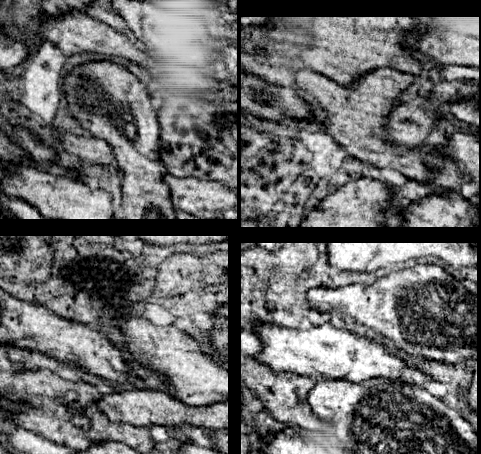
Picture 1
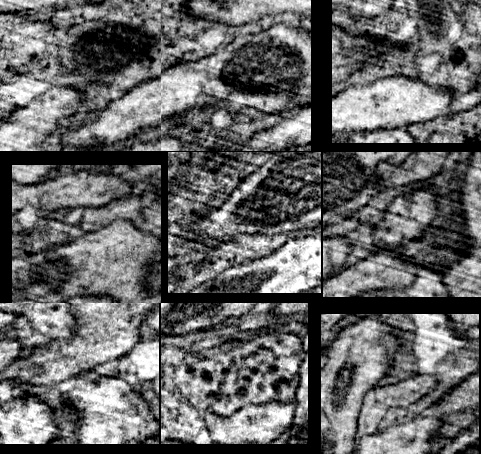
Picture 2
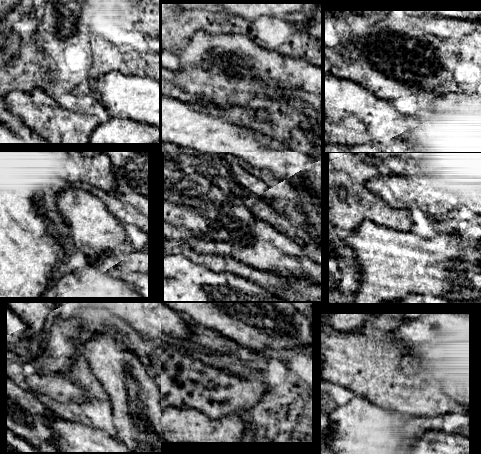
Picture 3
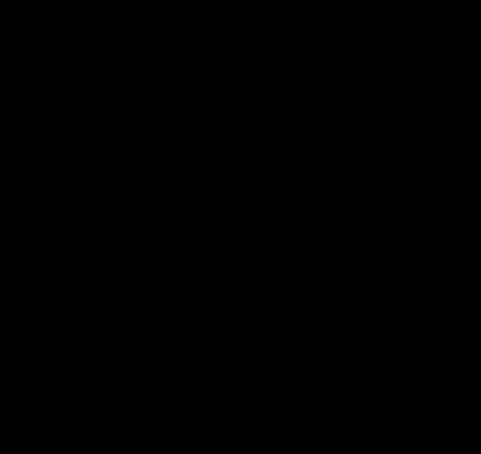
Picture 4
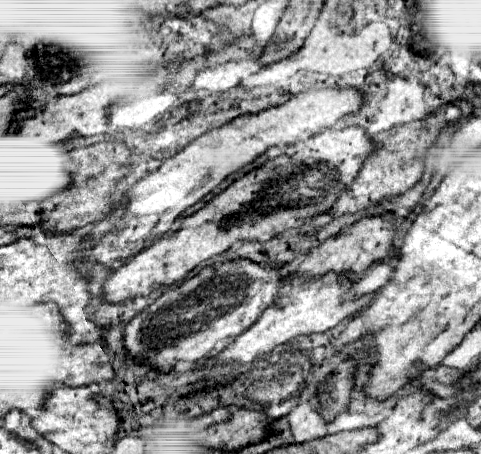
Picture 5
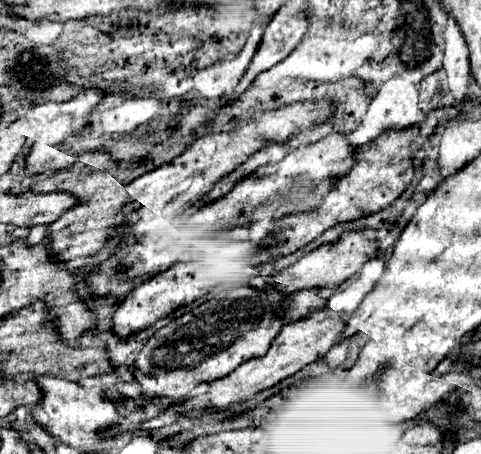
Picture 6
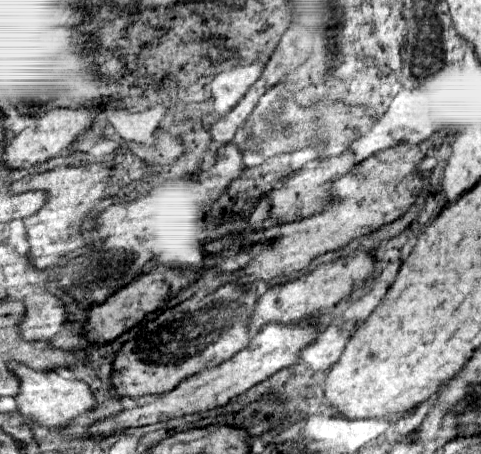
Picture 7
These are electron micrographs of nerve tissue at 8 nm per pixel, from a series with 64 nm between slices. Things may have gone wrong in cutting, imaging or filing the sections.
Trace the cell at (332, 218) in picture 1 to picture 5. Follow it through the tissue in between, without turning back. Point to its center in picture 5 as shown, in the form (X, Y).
(85, 424)

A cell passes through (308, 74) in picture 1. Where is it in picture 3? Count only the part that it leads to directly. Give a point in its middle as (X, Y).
(368, 363)

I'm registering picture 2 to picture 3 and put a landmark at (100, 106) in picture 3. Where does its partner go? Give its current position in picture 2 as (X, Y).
(403, 113)

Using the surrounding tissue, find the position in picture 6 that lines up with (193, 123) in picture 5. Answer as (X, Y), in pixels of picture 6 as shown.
(186, 127)

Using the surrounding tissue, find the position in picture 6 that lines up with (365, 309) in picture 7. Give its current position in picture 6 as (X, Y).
(352, 302)

